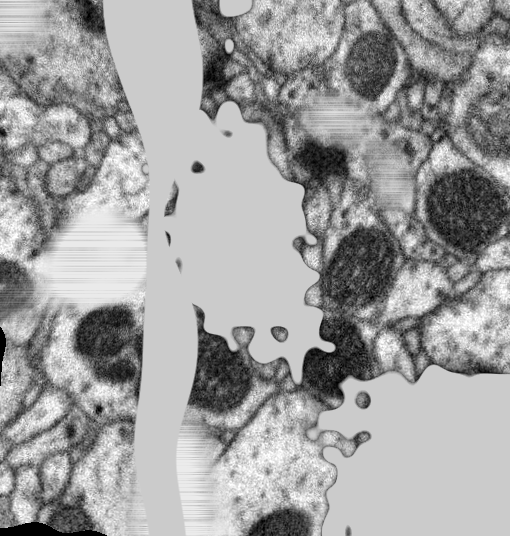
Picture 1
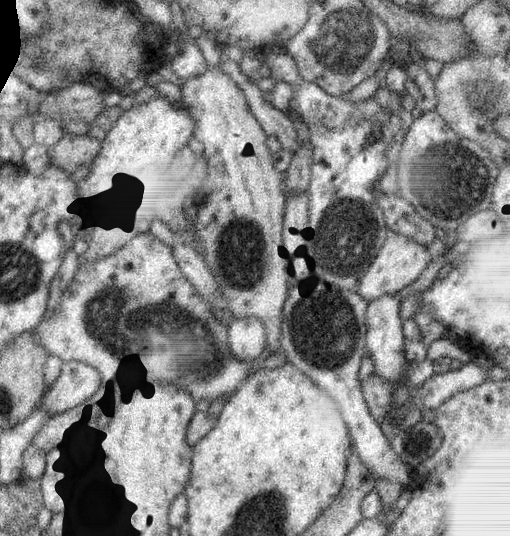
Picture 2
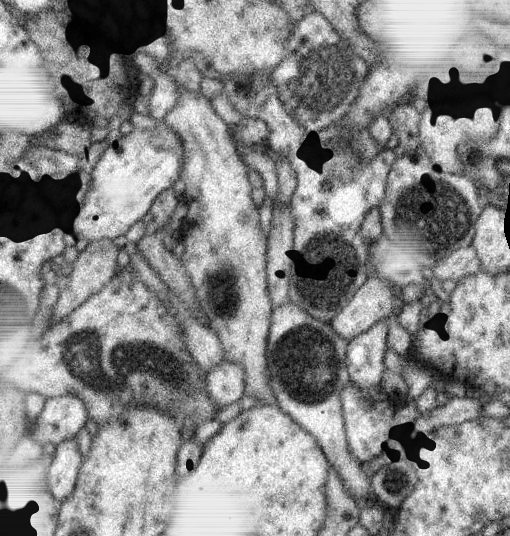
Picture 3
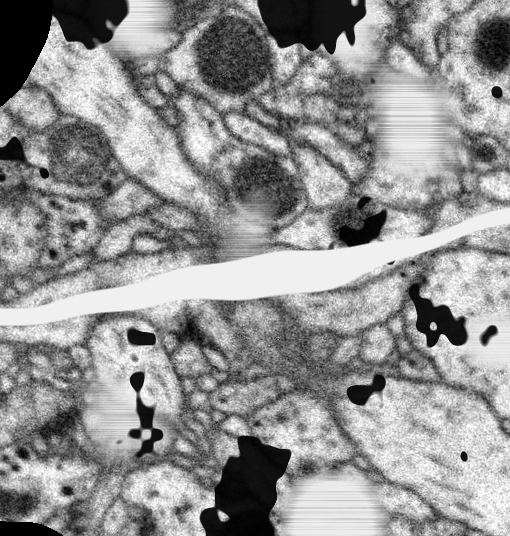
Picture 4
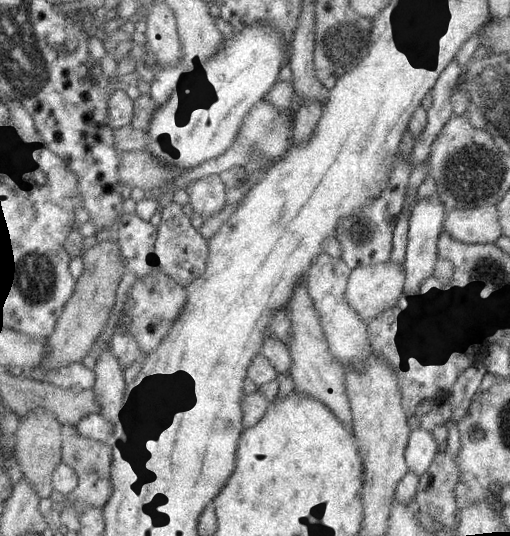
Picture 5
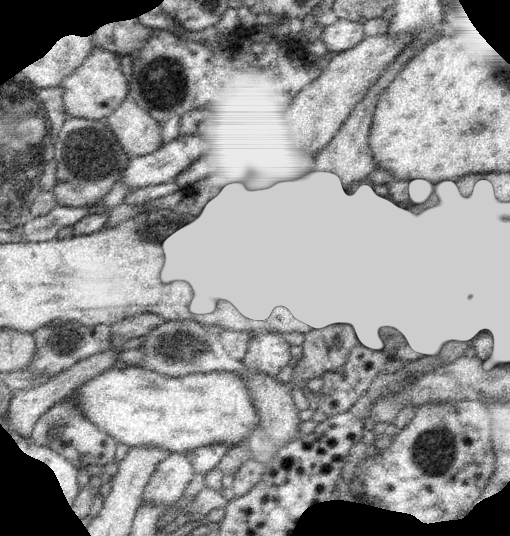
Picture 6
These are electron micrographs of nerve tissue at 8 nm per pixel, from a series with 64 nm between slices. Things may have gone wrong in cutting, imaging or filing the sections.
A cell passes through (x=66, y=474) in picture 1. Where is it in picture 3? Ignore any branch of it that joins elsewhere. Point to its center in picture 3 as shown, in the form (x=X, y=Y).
(x=64, y=474)

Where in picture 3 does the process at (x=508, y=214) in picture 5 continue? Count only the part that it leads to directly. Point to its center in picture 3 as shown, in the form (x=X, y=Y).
(x=497, y=237)

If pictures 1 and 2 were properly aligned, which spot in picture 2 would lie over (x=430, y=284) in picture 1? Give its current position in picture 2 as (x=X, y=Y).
(x=416, y=256)

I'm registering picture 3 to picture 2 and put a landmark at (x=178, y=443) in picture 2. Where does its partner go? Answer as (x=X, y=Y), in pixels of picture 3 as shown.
(x=161, y=481)

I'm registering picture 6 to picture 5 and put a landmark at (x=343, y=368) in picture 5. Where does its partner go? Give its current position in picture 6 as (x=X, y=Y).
(x=325, y=145)

